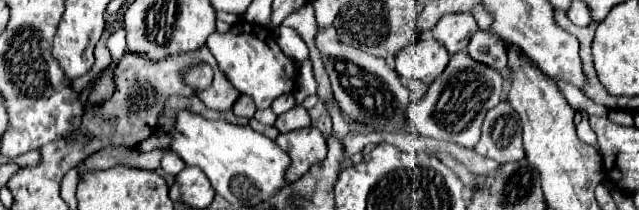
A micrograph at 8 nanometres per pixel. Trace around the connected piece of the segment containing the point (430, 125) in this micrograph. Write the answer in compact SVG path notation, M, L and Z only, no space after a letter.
M466 50L454 54L446 70L428 86L428 94L414 102L406 110L408 128L412 132L424 134L428 138L454 142L464 148L474 148L480 140L480 126L486 118L486 112L494 108L504 96L504 78L498 70L484 66L482 62L472 62Z

